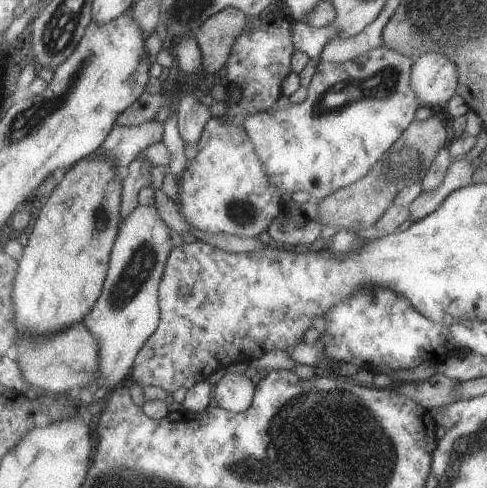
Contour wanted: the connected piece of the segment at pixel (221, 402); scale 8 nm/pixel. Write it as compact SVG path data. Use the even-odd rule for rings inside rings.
M224 373L214 384L213 400L218 406L232 413L248 408L254 394L254 385L249 378L239 373Z

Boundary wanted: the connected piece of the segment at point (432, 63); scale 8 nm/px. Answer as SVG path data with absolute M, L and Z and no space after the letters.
M425 53L414 59L410 68L411 90L420 106L433 107L456 94L457 71L443 53Z

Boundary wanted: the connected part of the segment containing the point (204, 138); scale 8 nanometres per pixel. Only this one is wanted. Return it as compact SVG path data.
M210 117L199 136L197 152L193 158L186 158L184 170L177 179L177 206L181 218L189 228L200 230L205 234L226 234L237 238L257 238L269 228L273 218L281 212L281 192L267 182L261 162L255 156L253 144L245 134L242 124L233 124L221 117Z

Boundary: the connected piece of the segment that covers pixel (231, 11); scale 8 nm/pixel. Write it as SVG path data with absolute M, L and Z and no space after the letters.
M224 8L211 15L195 32L203 73L213 77L221 74L226 64L231 45L245 26L245 14L234 8Z

